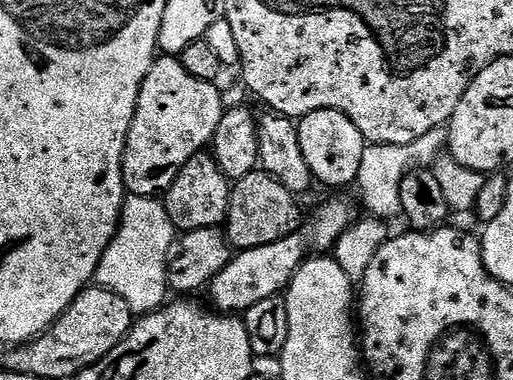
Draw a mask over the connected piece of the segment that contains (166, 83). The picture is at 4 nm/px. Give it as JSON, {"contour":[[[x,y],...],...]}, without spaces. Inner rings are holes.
{"contour":[[[162,55],[154,59],[149,73],[141,82],[133,120],[125,135],[121,178],[126,193],[152,197],[164,193],[173,185],[173,176],[169,173],[210,147],[221,120],[223,105],[220,90],[201,79],[200,75],[187,74],[176,56]]]}

